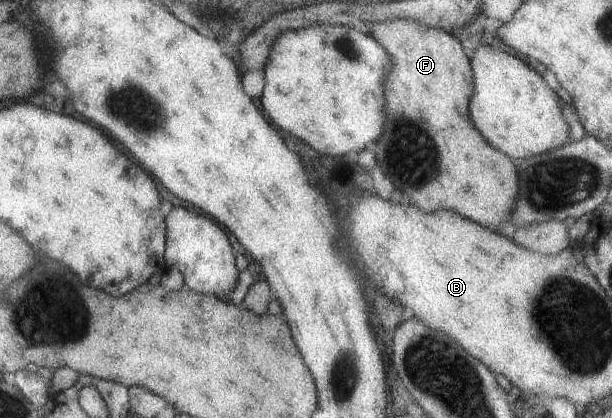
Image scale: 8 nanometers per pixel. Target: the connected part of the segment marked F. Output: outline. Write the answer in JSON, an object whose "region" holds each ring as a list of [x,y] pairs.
{"region":[[[384,20],[368,23],[367,28],[367,33],[386,50],[392,64],[392,70],[386,74],[384,88],[386,116],[382,136],[371,146],[384,176],[390,178],[394,189],[424,212],[446,208],[478,223],[482,228],[497,231],[501,222],[510,222],[510,212],[518,196],[518,172],[515,162],[488,146],[470,124],[466,100],[472,88],[472,70],[460,41],[451,33],[422,26],[416,20]]]}

